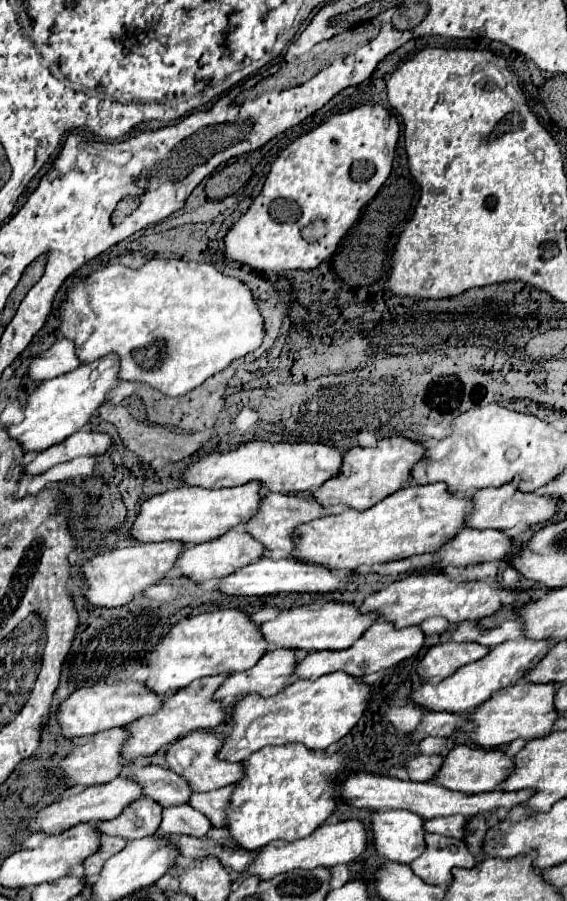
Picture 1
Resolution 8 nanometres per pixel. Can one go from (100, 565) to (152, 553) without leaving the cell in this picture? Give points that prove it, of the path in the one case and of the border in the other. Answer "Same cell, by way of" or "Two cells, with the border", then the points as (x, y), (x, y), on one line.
Same cell, by way of (113, 569)

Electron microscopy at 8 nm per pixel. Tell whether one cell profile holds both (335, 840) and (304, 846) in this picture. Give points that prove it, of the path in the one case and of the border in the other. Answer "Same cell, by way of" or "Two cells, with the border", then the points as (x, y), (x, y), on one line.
Same cell, by way of (321, 847)

